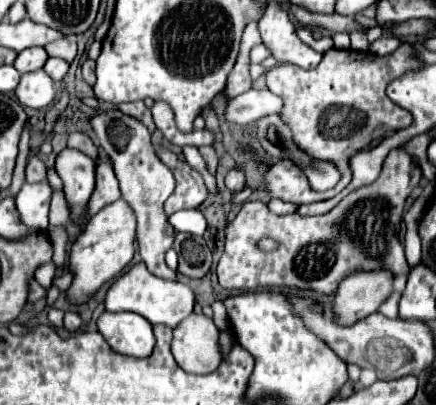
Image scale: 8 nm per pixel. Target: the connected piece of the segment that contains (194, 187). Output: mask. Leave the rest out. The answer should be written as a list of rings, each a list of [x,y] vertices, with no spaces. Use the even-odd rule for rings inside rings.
[[[156,130],[152,134],[152,142],[156,146],[156,152],[158,152],[160,160],[172,170],[172,174],[176,178],[176,190],[172,192],[172,196],[164,204],[166,216],[172,216],[174,212],[184,210],[184,208],[198,208],[208,196],[208,190],[204,186],[202,176],[194,168],[190,168],[186,162],[180,162],[176,154],[160,148],[158,146],[160,140],[162,140],[162,134]]]

